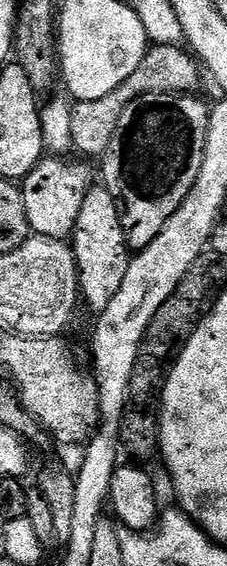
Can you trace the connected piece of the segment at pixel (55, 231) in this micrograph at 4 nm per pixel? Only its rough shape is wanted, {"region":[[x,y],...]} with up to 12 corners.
{"region":[[46,155],[23,178],[35,236],[68,241],[94,184],[83,160]]}

